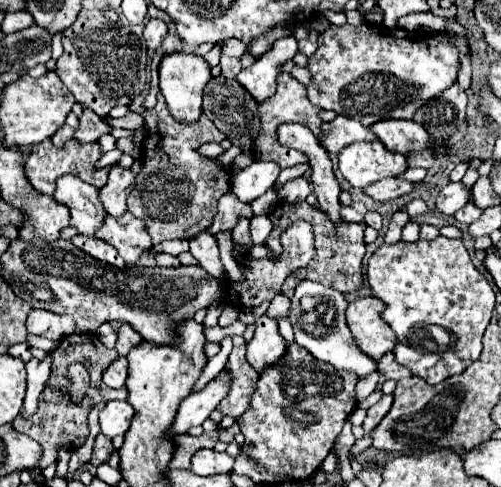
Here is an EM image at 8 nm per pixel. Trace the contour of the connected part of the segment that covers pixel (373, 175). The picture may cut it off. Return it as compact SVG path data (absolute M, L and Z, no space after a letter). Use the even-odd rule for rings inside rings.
M380 141L352 143L338 153L338 169L352 187L366 187L384 177L396 177L408 169L406 157L390 153Z

